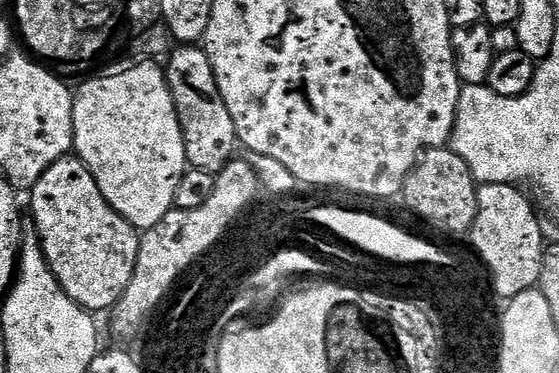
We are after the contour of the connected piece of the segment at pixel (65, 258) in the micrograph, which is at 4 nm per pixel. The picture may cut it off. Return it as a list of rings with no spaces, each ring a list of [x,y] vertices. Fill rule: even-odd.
[[[75,156],[52,162],[33,184],[32,222],[58,284],[89,312],[111,311],[126,292],[138,264],[141,235],[114,212],[86,164]]]

